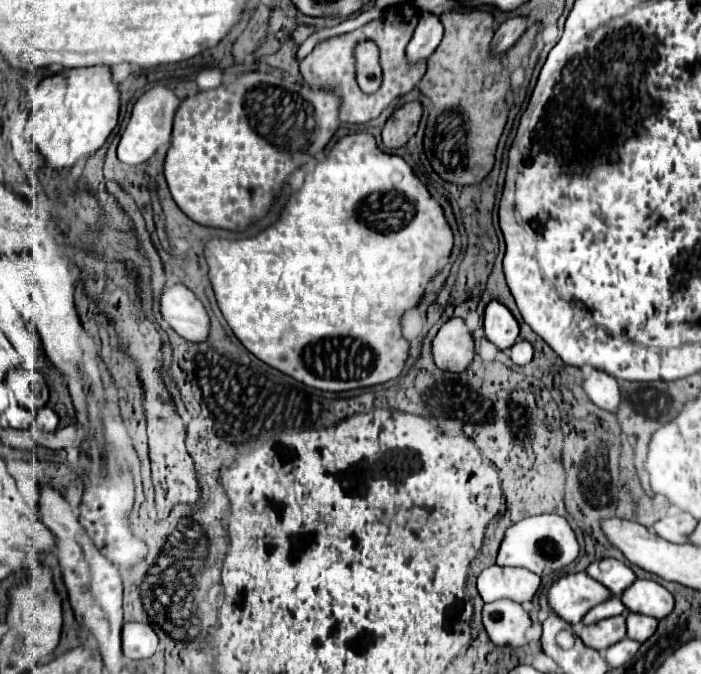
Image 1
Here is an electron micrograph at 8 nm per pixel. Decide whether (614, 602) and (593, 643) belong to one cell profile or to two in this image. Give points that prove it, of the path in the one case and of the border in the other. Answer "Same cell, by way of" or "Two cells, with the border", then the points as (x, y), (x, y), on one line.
Two cells, with the border (580, 626), (595, 625), (596, 623), (603, 621), (604, 619), (609, 619), (610, 617), (615, 617), (626, 613)

